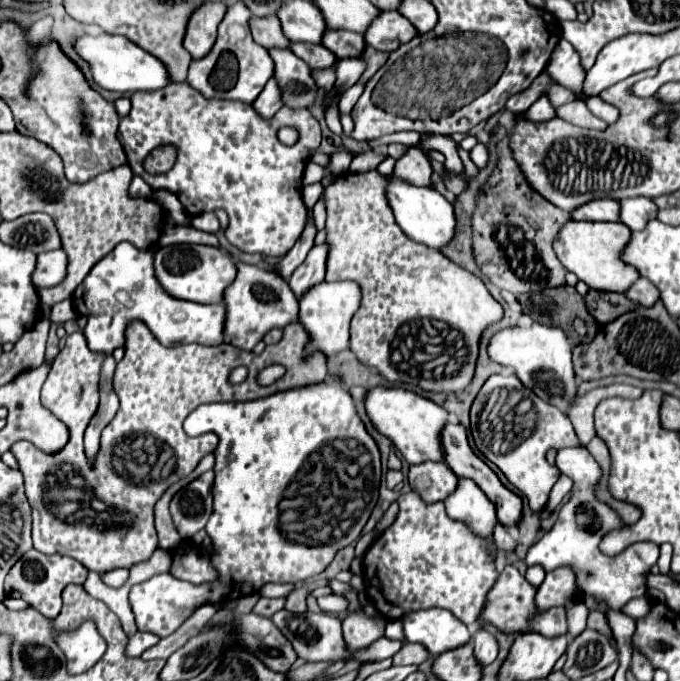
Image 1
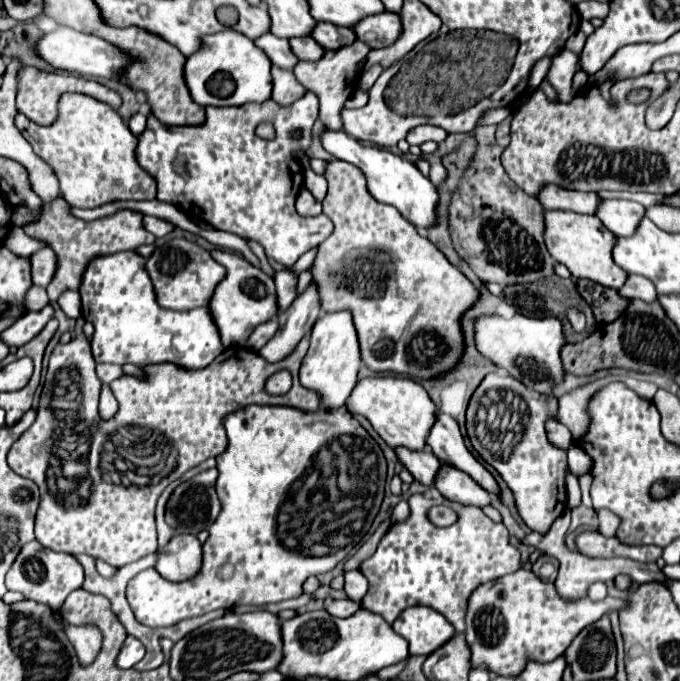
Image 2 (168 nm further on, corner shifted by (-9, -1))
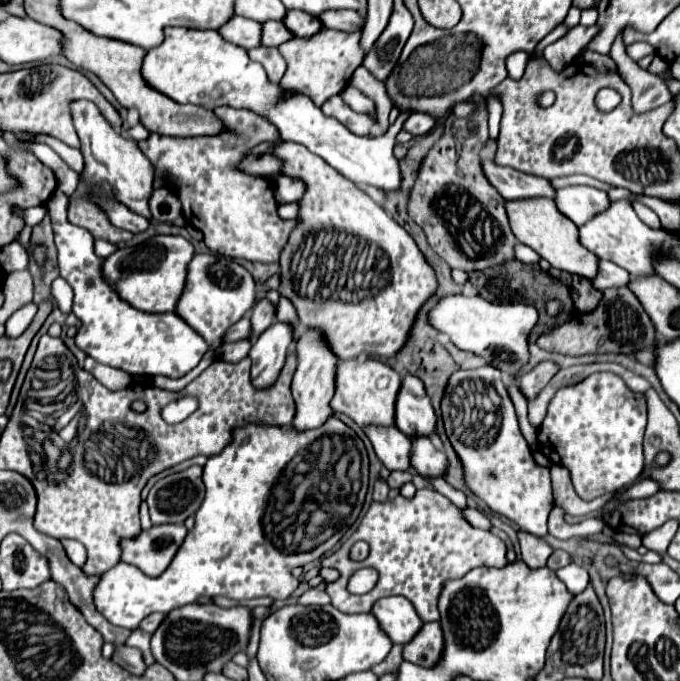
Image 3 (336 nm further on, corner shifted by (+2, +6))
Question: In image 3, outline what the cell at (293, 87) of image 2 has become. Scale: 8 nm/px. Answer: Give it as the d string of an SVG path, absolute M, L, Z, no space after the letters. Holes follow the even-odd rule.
M260 45L256 49L248 49L248 57L252 61L262 63L270 81L274 81L274 83L278 83L282 79L282 75L286 73L286 61L284 61L284 57L280 57L280 51L276 47Z

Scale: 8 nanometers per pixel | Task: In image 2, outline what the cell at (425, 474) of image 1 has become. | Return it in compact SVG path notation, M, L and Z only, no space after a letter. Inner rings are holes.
M395 448L399 460L403 462L403 466L413 474L413 478L417 482L421 482L423 486L433 486L435 484L435 476L439 474L441 468L441 460L437 460L431 452L421 450L421 452L413 452L407 448Z

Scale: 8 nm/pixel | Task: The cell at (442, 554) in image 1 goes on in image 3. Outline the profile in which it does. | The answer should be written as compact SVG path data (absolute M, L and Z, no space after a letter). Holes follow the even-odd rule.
M422 489L416 491L414 499L398 495L396 499L386 499L382 503L374 501L350 539L344 541L338 551L324 557L320 565L340 571L336 581L326 583L326 593L330 595L332 605L342 613L370 613L372 605L380 597L402 595L414 605L422 621L438 621L440 613L436 601L442 591L442 583L446 579L460 579L474 567L504 567L506 545L492 531L468 525L460 509L444 495L434 489ZM360 539L370 545L370 555L356 563L348 557L348 551ZM360 567L374 567L380 573L376 587L368 595L352 595L346 591L350 575Z

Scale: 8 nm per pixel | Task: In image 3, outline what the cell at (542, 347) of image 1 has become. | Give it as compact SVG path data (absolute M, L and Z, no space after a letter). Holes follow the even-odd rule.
M462 293L448 295L438 301L428 313L428 323L450 337L450 341L462 349L484 357L490 365L520 377L528 363L528 335L538 321L538 311L524 303L490 303L482 297L466 297Z

